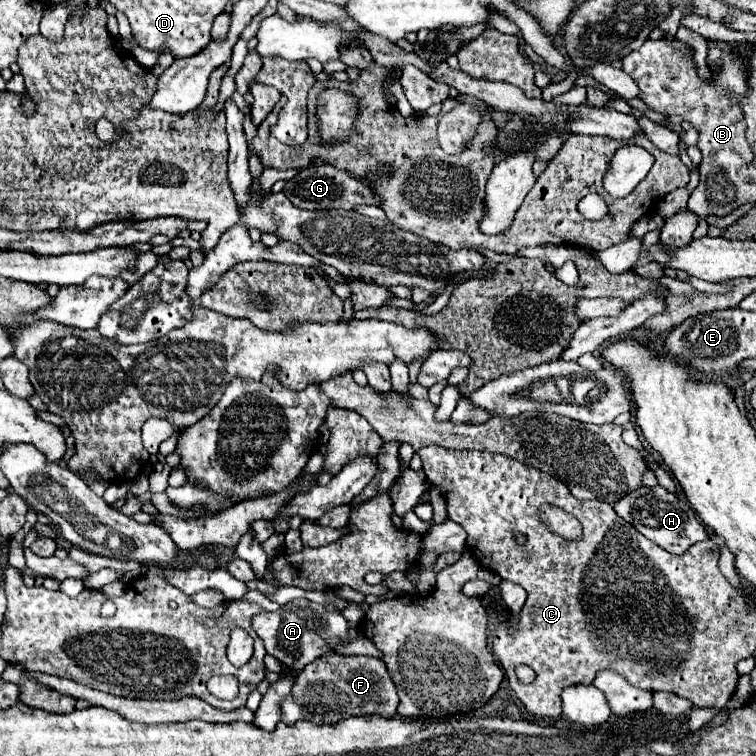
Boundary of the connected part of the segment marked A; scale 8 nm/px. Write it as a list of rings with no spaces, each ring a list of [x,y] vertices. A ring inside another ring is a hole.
[[[292,600],[278,612],[260,612],[252,616],[252,628],[264,640],[268,654],[278,658],[286,668],[302,670],[316,656],[330,654],[338,638],[346,638],[348,622],[340,612],[328,612],[322,604]]]

